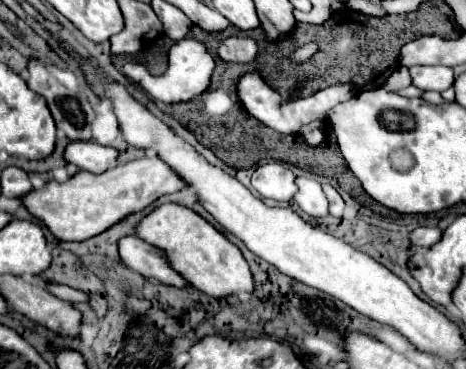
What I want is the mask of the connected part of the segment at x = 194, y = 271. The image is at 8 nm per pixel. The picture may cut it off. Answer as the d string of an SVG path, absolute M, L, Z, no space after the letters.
M165 203L145 215L135 225L135 233L145 243L165 251L165 257L173 269L181 273L187 283L211 297L227 297L235 293L235 289L245 293L253 291L253 277L239 247L189 207L179 203Z

